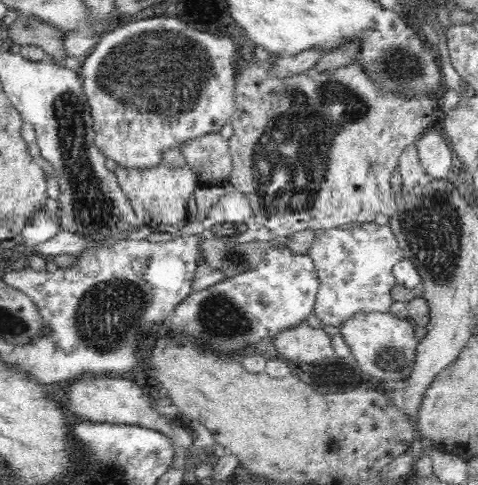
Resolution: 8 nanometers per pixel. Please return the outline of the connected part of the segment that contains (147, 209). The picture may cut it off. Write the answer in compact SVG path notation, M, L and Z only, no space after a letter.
M160 162L158 166L138 170L117 166L114 175L118 179L120 191L128 198L128 201L132 202L134 206L132 210L136 210L136 214L140 216L140 210L144 208L142 214L150 218L146 226L150 226L156 232L170 232L170 234L176 234L188 226L192 219L188 210L188 201L200 186L196 173L188 165L174 167L166 162Z

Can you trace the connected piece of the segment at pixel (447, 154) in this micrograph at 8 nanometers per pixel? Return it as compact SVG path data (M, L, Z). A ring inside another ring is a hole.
M438 128L422 132L415 141L419 157L427 170L427 178L446 179L451 172L452 148Z

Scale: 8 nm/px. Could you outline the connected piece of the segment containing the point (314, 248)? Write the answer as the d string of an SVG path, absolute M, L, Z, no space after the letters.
M374 222L360 223L350 228L328 228L324 234L315 236L314 242L307 253L313 261L314 270L319 278L319 289L312 308L312 313L318 317L320 324L325 326L339 326L342 320L356 312L386 312L393 303L392 288L396 284L393 266L404 259L404 250L400 248L397 236L389 223Z

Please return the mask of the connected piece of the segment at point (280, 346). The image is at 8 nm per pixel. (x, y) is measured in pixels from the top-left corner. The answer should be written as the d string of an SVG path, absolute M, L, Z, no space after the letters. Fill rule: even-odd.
M306 322L279 329L271 337L278 357L300 362L316 362L320 358L334 356L331 337L324 329L313 328Z

